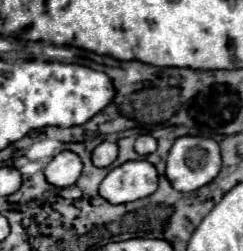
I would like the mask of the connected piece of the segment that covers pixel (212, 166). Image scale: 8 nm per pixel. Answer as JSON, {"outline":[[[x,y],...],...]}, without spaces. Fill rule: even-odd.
{"outline":[[[182,136],[166,160],[166,178],[178,192],[192,192],[220,172],[220,148],[212,138]]]}

